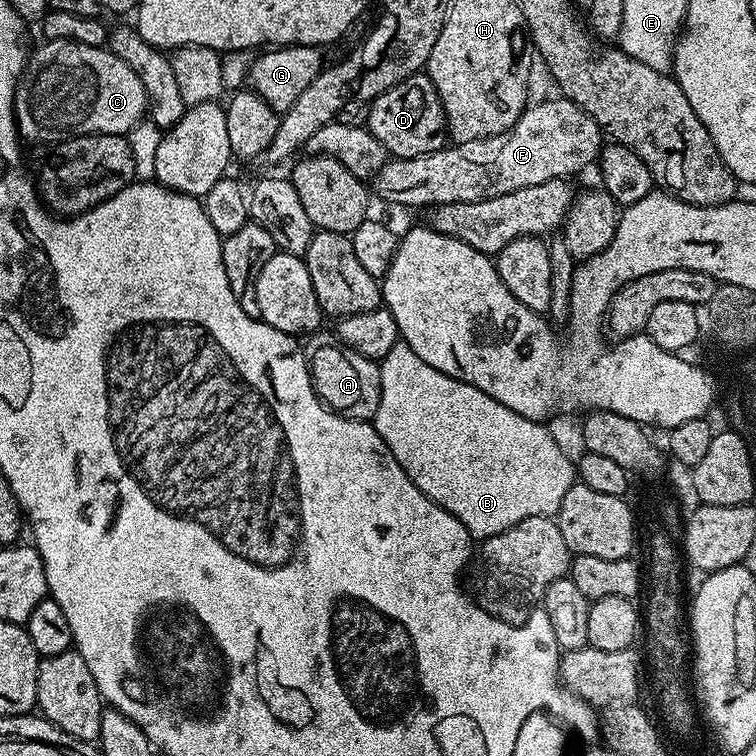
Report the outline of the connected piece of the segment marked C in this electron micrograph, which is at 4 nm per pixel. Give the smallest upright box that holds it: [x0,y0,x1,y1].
[14,40,149,146]

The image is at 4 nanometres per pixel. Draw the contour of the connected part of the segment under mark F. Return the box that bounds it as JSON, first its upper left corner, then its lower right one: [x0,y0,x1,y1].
[370,98,602,208]

